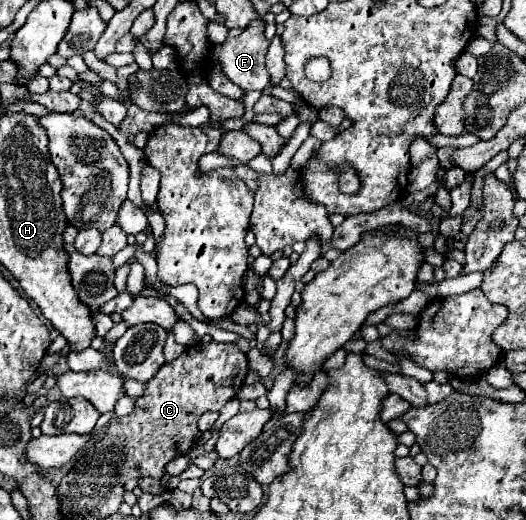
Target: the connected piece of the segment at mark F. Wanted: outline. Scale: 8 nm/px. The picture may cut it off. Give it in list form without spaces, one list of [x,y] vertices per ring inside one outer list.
[[[255,19],[239,37],[227,39],[223,45],[215,45],[211,49],[211,55],[221,63],[223,73],[235,85],[239,85],[245,93],[247,91],[263,91],[269,85],[269,73],[265,69],[265,55],[267,55],[269,41],[263,37],[263,29],[265,29],[263,19]]]

